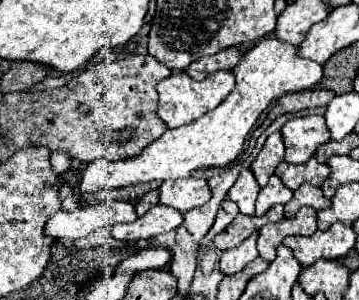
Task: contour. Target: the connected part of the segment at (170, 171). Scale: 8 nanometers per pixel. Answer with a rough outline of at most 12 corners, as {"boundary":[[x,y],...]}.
{"boundary":[[276,37],[232,69],[230,95],[140,155],[86,165],[78,193],[226,167],[262,111],[322,79]]}

